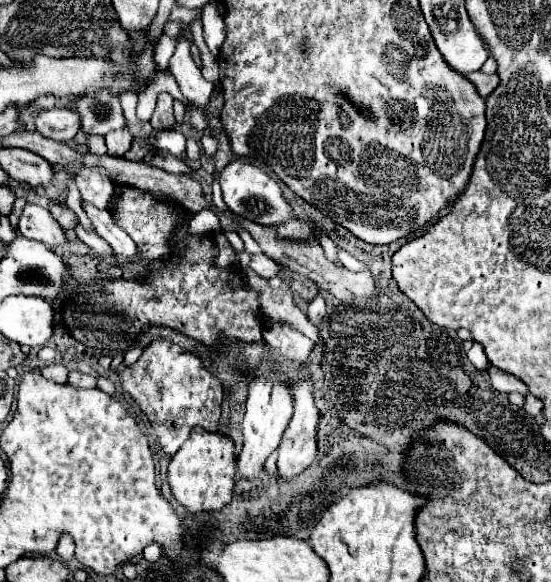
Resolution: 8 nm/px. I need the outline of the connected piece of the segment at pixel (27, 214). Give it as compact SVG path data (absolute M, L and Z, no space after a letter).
M26 204L22 208L20 234L30 240L38 240L46 246L62 246L68 242L64 236L64 230L50 216L50 212L36 204Z

